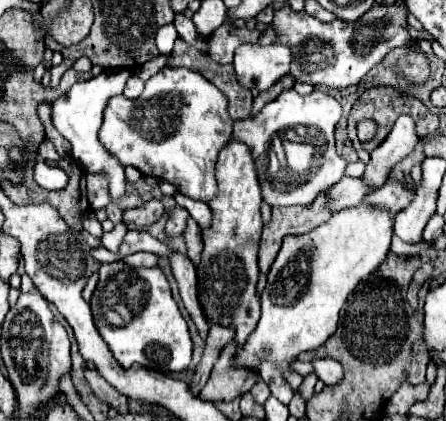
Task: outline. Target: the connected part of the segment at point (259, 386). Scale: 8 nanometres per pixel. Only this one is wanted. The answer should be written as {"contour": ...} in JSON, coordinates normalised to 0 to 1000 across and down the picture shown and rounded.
{"contour":[[[576,900],[576,910],[572,910],[567,924],[563,924],[563,938],[590,962],[590,957],[603,948],[608,933],[603,933],[603,919],[590,910],[590,900]]]}

